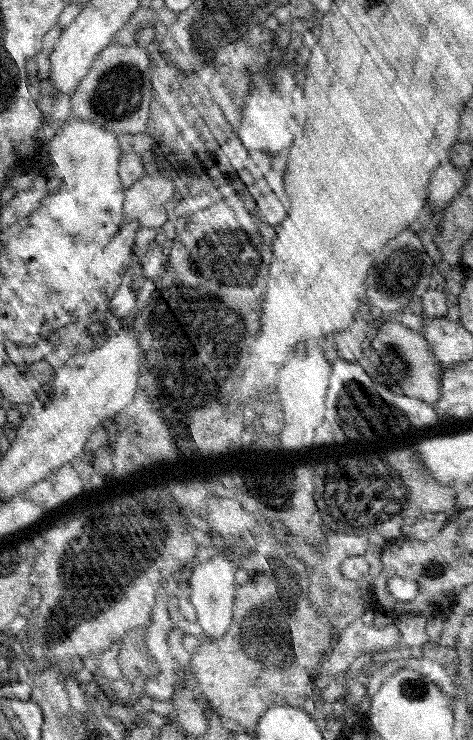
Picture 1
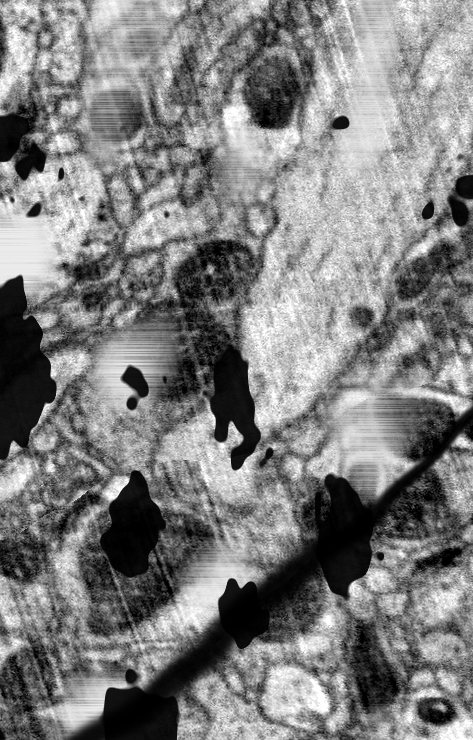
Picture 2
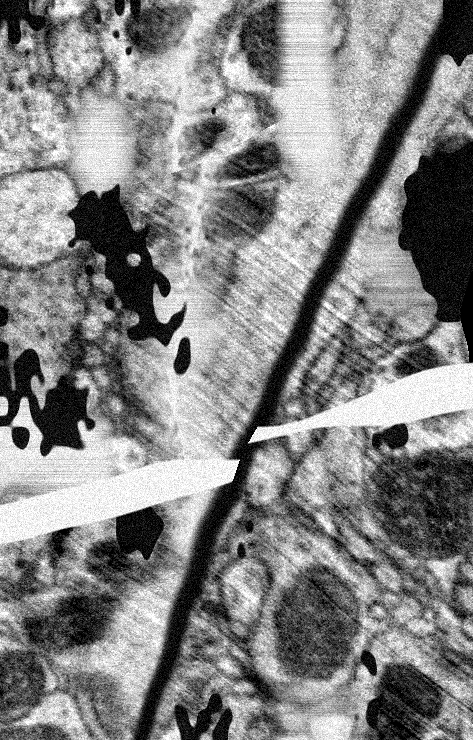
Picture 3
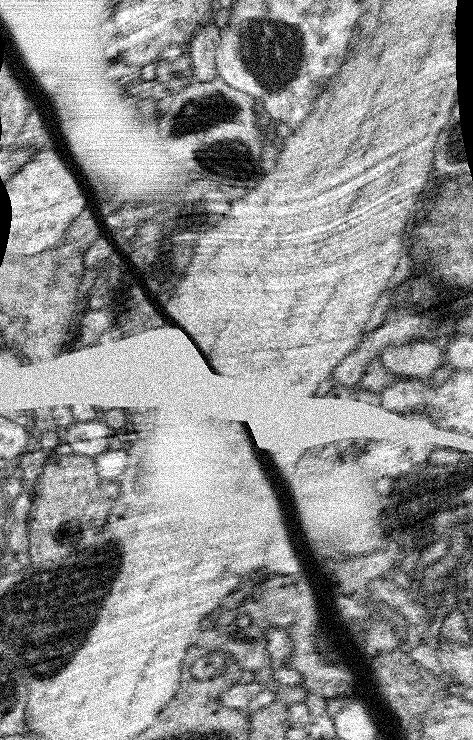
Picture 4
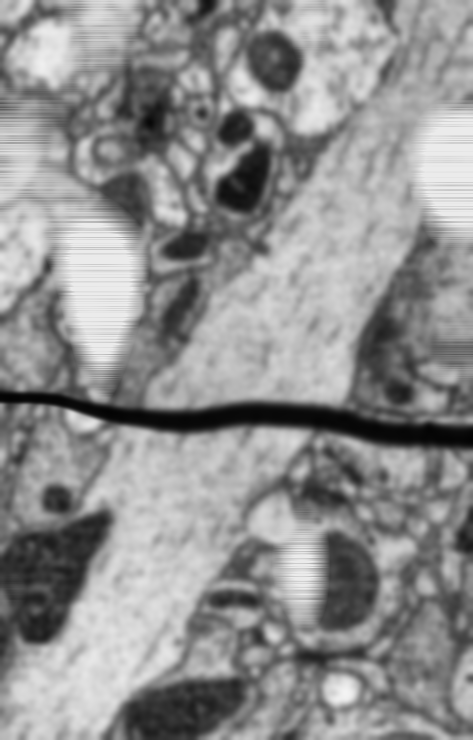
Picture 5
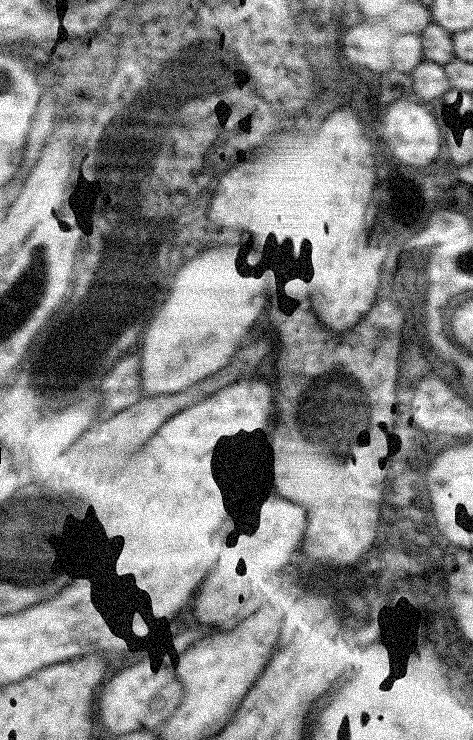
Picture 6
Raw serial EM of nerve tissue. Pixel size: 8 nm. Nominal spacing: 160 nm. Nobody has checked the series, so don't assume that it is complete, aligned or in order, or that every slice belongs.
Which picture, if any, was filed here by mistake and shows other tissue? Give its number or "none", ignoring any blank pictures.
6

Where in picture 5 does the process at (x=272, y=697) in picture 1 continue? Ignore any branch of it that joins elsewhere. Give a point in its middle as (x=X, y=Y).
(x=350, y=577)

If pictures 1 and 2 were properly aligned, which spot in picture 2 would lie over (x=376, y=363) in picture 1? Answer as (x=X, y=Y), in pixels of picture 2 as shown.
(x=371, y=378)

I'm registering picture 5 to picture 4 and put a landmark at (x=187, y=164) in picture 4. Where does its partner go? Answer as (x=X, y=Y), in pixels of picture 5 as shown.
(x=194, y=216)

